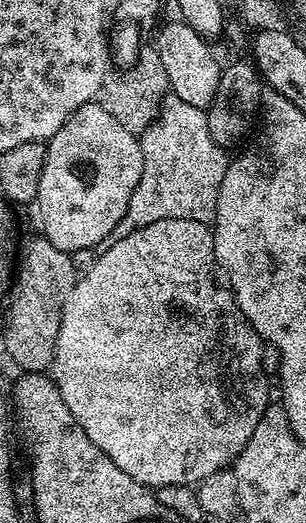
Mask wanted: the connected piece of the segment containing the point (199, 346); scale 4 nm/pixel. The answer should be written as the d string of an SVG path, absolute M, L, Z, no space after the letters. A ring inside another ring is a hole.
M171 218L146 224L146 228L138 228L130 232L130 236L122 236L122 240L105 245L95 255L93 263L77 277L74 288L70 288L60 309L58 344L54 348L50 377L82 432L86 432L86 436L90 436L90 440L98 444L98 448L102 448L102 452L110 456L112 463L122 468L126 476L149 488L170 484L195 487L214 472L226 469L240 455L250 436L254 436L258 420L262 420L268 410L270 399L268 378L264 375L264 350L265 343L238 308L235 294L222 281L216 264L212 226L198 220Z

